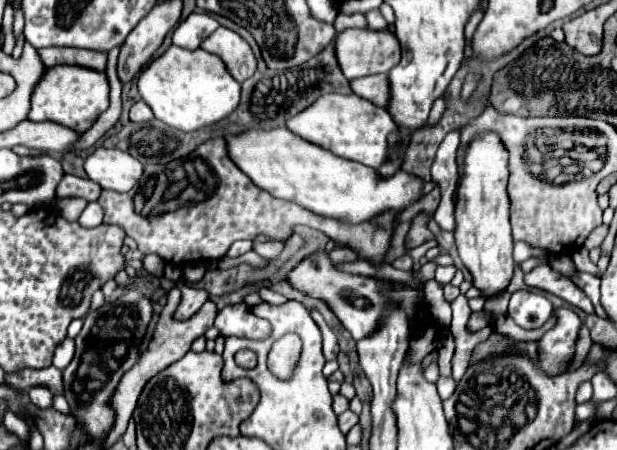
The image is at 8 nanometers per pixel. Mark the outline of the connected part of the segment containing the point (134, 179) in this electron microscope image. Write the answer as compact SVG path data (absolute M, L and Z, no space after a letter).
M98 147L84 163L90 179L94 179L102 189L112 189L118 193L130 191L144 175L144 165L126 151Z

